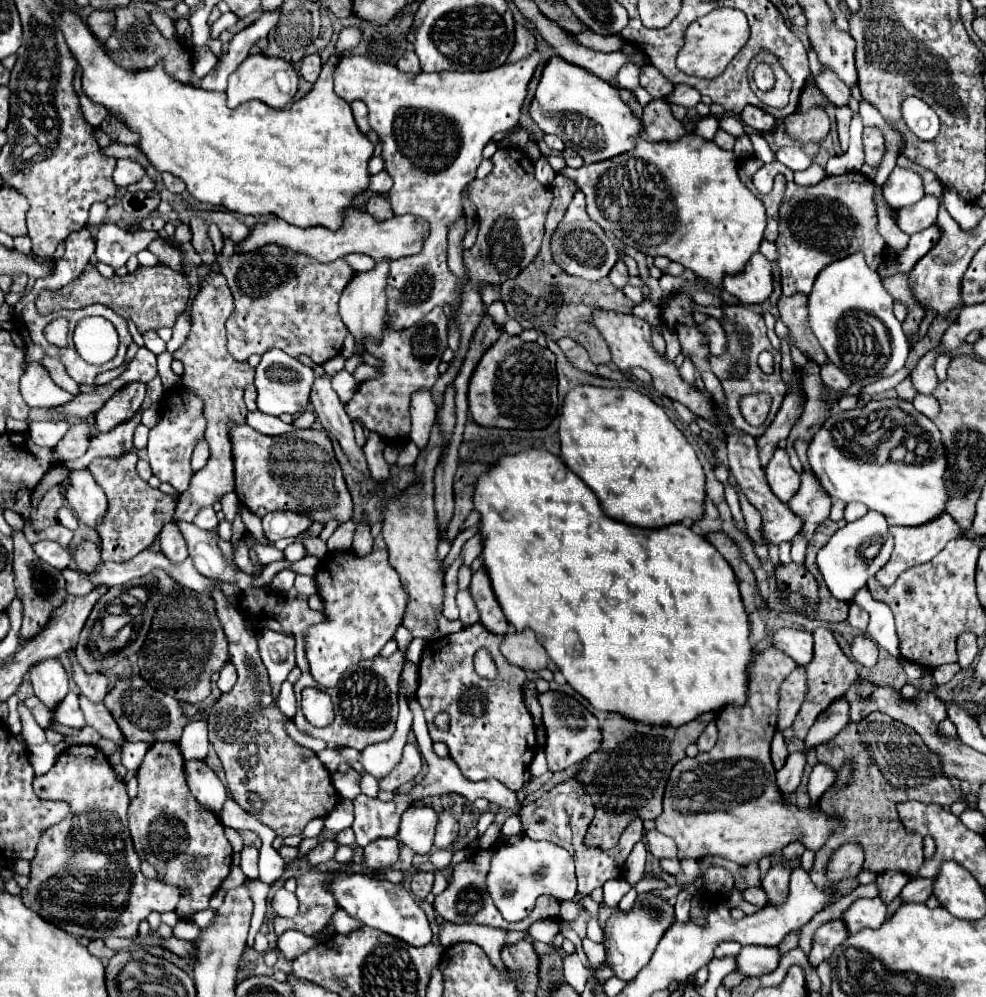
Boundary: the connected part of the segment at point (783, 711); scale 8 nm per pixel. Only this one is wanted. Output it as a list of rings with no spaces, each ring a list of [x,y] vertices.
[[[796,667],[794,675],[790,675],[780,687],[780,703],[778,703],[778,731],[784,731],[792,725],[802,699],[806,695],[806,675],[802,667]]]

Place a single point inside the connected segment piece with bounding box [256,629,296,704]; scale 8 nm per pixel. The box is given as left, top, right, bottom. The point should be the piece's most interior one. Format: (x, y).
(277, 650)

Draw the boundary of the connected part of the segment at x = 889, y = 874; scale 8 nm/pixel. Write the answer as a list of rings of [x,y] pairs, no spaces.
[[[886,871],[886,873],[880,873],[874,883],[878,887],[878,897],[884,899],[888,905],[898,897],[902,887],[908,883],[908,877],[902,873],[896,873],[896,871]]]

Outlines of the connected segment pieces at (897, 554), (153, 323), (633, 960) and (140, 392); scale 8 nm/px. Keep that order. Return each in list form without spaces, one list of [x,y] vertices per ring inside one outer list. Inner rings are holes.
[[[942,513],[940,521],[930,521],[930,525],[916,525],[916,527],[890,527],[890,533],[894,537],[894,551],[892,551],[892,557],[890,561],[874,575],[878,579],[880,585],[884,587],[890,587],[898,575],[918,563],[926,563],[930,561],[938,551],[944,549],[944,545],[950,541],[950,539],[956,539],[962,535],[962,531],[958,529],[958,525],[952,521],[952,517],[948,513]]]
[[[88,265],[86,273],[74,281],[72,285],[56,291],[56,293],[42,293],[38,297],[38,311],[40,313],[50,313],[50,311],[60,311],[60,309],[78,309],[90,303],[102,303],[110,309],[114,309],[120,317],[132,319],[138,327],[140,333],[148,329],[160,329],[160,327],[174,327],[176,319],[188,305],[188,295],[190,295],[190,285],[182,273],[172,271],[166,265],[154,265],[154,267],[138,267],[134,273],[118,277],[114,275],[112,279],[106,279],[98,273],[96,267]]]
[[[652,891],[640,893],[630,911],[616,909],[604,927],[604,947],[606,947],[606,963],[612,967],[614,975],[622,981],[630,981],[636,973],[650,961],[658,941],[666,933],[666,929],[676,921],[674,907],[668,899],[654,895]]]
[[[138,381],[114,393],[114,397],[110,397],[110,401],[106,401],[106,405],[96,413],[98,429],[110,431],[114,425],[130,419],[140,409],[144,397],[146,397],[146,385],[138,385]]]

